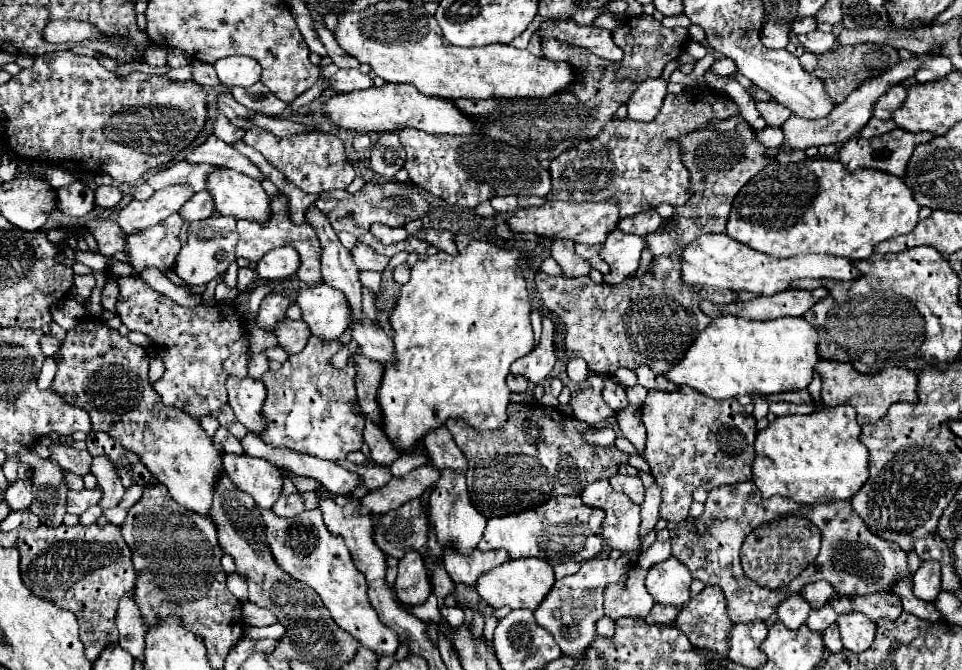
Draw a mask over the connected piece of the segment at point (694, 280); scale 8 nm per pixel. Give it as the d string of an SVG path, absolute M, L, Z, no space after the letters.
M725 233L721 235L701 235L683 251L683 269L681 277L689 285L709 285L733 291L751 291L755 295L775 295L785 289L791 289L793 281L803 277L815 279L837 279L853 281L861 277L861 271L847 257L835 255L795 255L789 259L777 259L773 255L763 255L749 249L737 241L731 241Z

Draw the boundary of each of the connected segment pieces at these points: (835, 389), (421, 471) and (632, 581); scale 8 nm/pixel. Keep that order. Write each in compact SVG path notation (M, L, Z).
M819 361L817 371L823 377L821 401L825 407L837 407L841 403L849 403L857 411L857 421L877 423L887 415L887 409L895 401L917 401L917 375L907 367L887 367L879 373L861 373L853 367L853 363L837 363L837 361Z
M423 465L423 467L409 471L403 477L393 477L381 489L367 491L367 495L361 499L357 513L379 515L379 513L397 509L405 501L421 497L421 493L427 491L429 487L435 487L437 479L439 479L439 471L433 465Z
M641 565L631 567L621 581L605 587L605 615L611 619L637 617L645 619L655 605L653 595L645 587L645 577L649 569Z

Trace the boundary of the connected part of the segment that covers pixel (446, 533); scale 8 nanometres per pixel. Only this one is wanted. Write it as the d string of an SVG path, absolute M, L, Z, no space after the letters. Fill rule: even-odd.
M441 469L441 479L429 497L429 521L435 527L441 545L453 543L461 553L469 553L471 549L477 547L487 519L471 505L465 485L465 475L461 471Z

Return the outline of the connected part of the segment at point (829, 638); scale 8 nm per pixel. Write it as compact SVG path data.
M833 623L823 631L823 643L827 647L829 653L841 653L843 651L843 643L841 643L841 635L839 635L839 627Z

